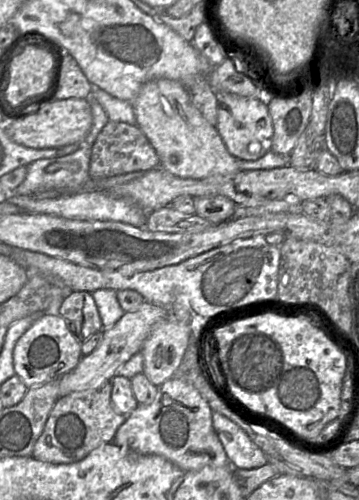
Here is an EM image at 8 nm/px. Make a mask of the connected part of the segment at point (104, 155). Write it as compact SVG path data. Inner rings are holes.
M109 120L92 145L89 175L91 179L103 179L136 171L147 172L159 166L158 154L137 125Z

